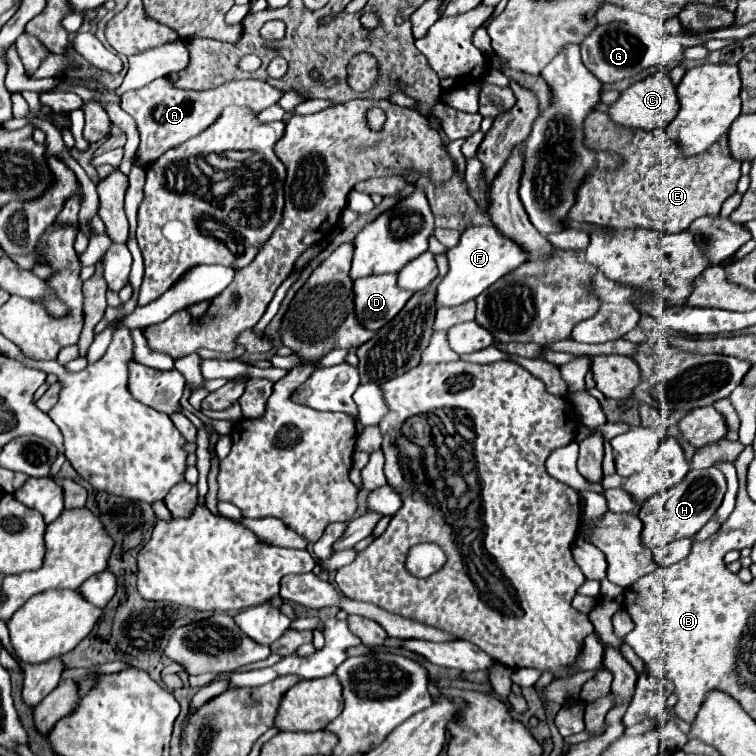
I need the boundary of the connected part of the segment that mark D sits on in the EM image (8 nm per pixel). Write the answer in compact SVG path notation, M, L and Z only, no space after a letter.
M368 276L354 282L354 314L356 320L378 332L386 326L410 300L412 292L396 288L396 276Z

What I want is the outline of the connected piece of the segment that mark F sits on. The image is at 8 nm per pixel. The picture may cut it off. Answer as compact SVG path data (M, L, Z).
M480 226L478 228L468 228L462 232L460 242L446 252L448 256L448 272L442 278L442 282L436 288L436 306L460 306L468 300L474 300L480 296L488 286L492 286L496 280L524 264L526 252L502 236L496 228L490 226Z

